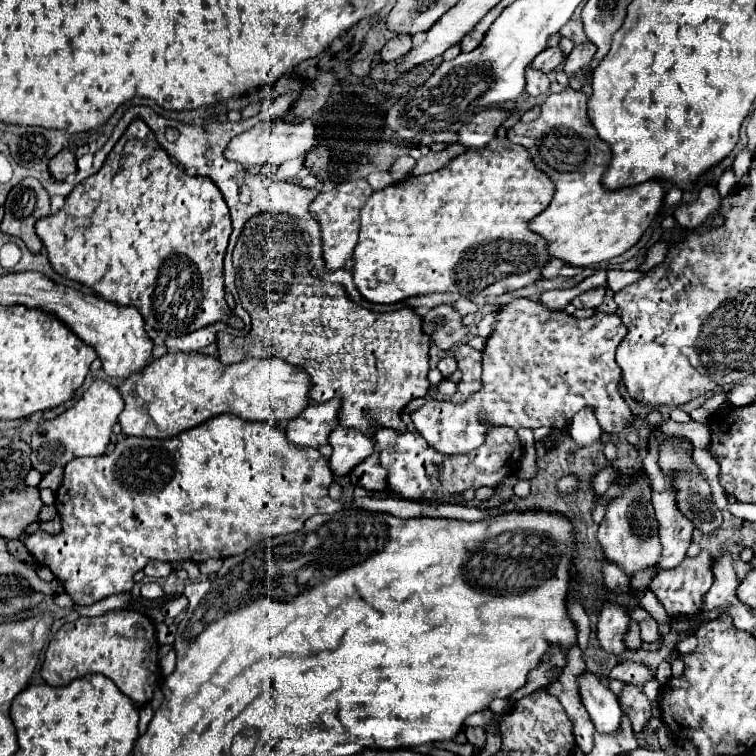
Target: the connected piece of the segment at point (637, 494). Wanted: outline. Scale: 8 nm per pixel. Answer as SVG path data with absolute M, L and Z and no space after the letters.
M642 469L634 471L628 489L608 503L606 517L598 529L598 541L606 559L620 567L628 577L634 577L634 573L654 567L662 555L662 545L658 539L658 521L650 503L650 479L642 477L642 473Z

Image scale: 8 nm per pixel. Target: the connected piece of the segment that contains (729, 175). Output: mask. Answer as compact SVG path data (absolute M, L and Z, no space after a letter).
M728 167L728 169L724 169L724 171L722 171L720 181L718 181L718 191L720 191L720 195L722 195L722 197L726 197L726 195L734 189L734 185L736 185L734 169L732 169L732 167Z

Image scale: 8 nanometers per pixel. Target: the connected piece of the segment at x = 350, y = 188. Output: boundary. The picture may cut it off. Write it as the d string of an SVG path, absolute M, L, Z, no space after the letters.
M356 179L356 181L340 183L340 185L336 185L334 191L320 193L312 201L310 211L318 215L318 221L320 221L320 227L322 227L322 241L324 241L324 245L322 245L324 261L326 261L326 267L330 271L344 267L344 261L352 257L352 251L358 243L358 231L360 231L358 213L360 213L362 205L366 205L366 201L370 199L372 193L374 193L374 189L368 185L368 181Z

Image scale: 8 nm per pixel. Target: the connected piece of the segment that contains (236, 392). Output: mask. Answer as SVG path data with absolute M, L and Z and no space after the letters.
M168 353L142 373L128 377L120 389L126 403L118 417L124 435L170 439L220 413L234 413L248 421L274 421L286 425L310 403L310 375L282 359L250 357L224 365L212 355Z

